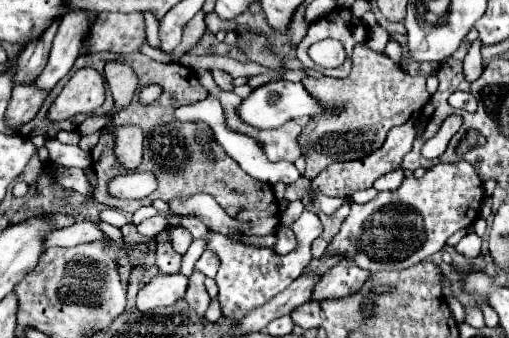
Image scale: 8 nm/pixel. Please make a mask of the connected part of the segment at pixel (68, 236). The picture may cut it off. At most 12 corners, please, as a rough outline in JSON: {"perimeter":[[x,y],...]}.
{"perimeter":[[79,222],[47,236],[47,246],[101,240],[101,230]]}

